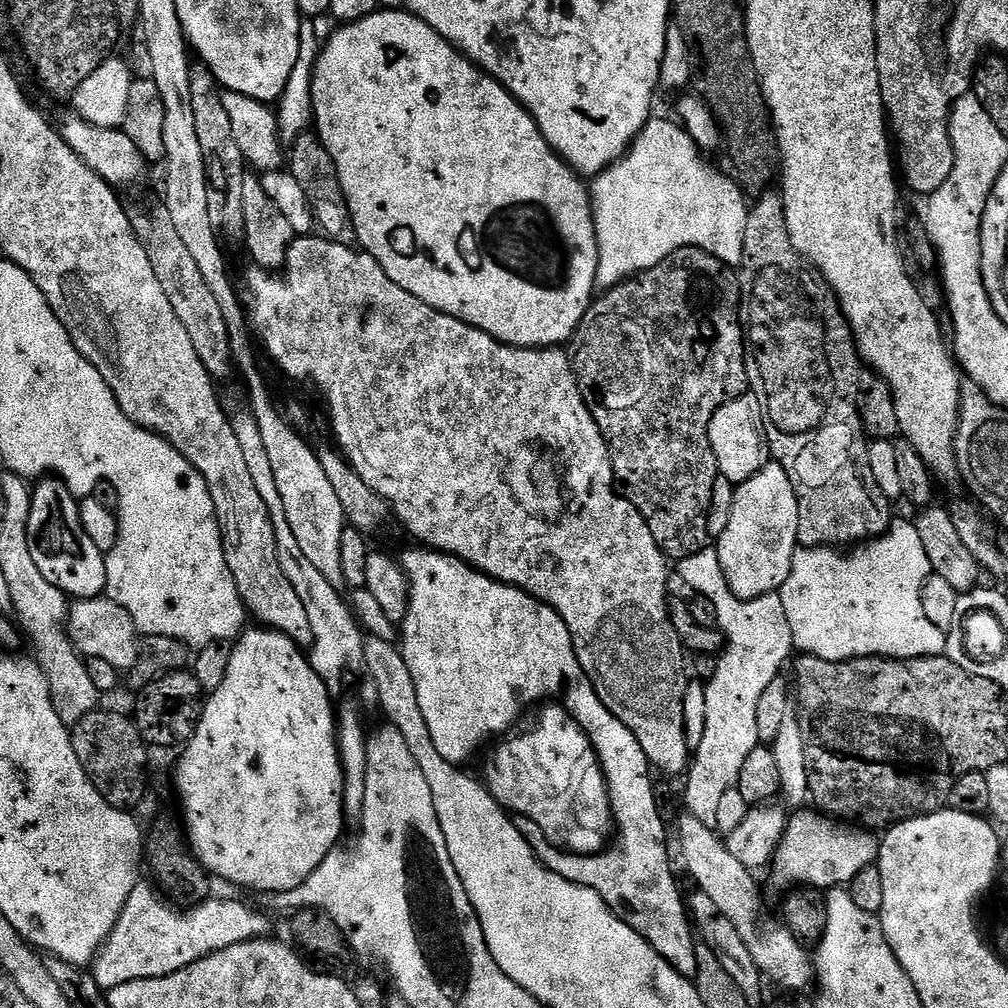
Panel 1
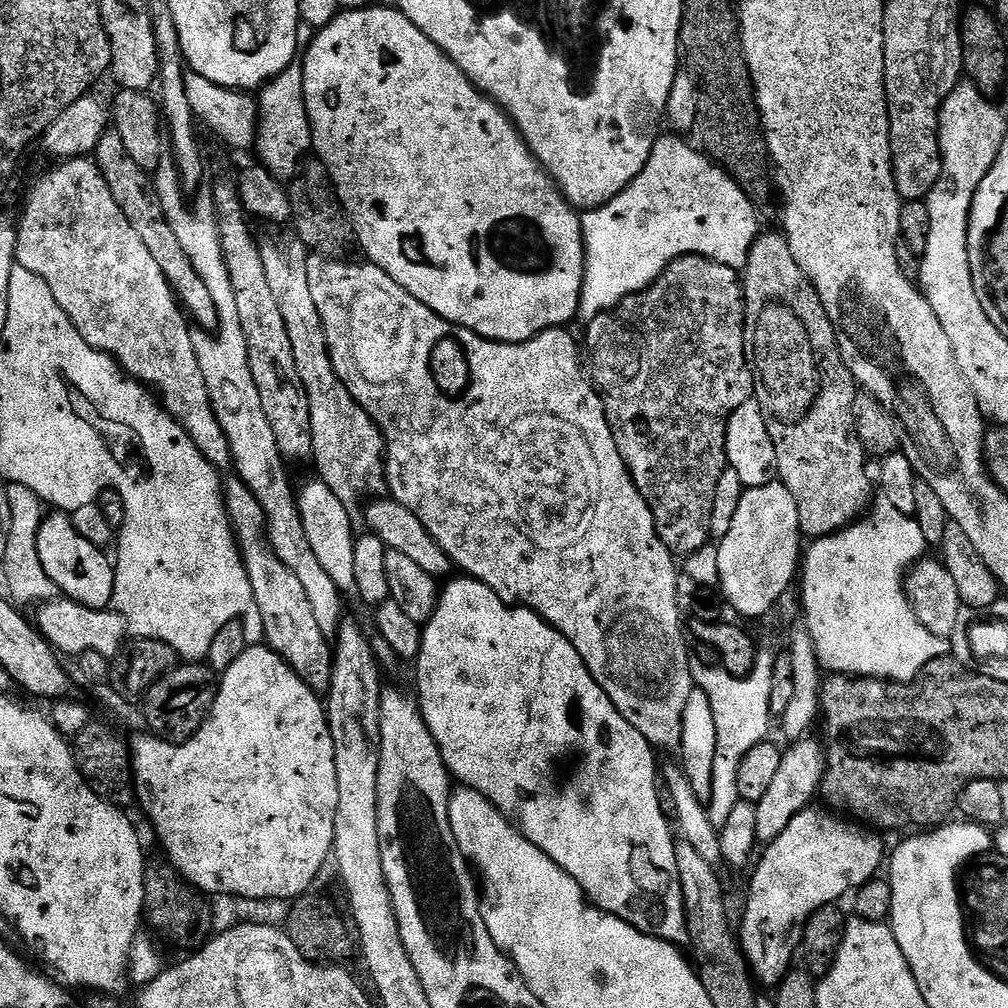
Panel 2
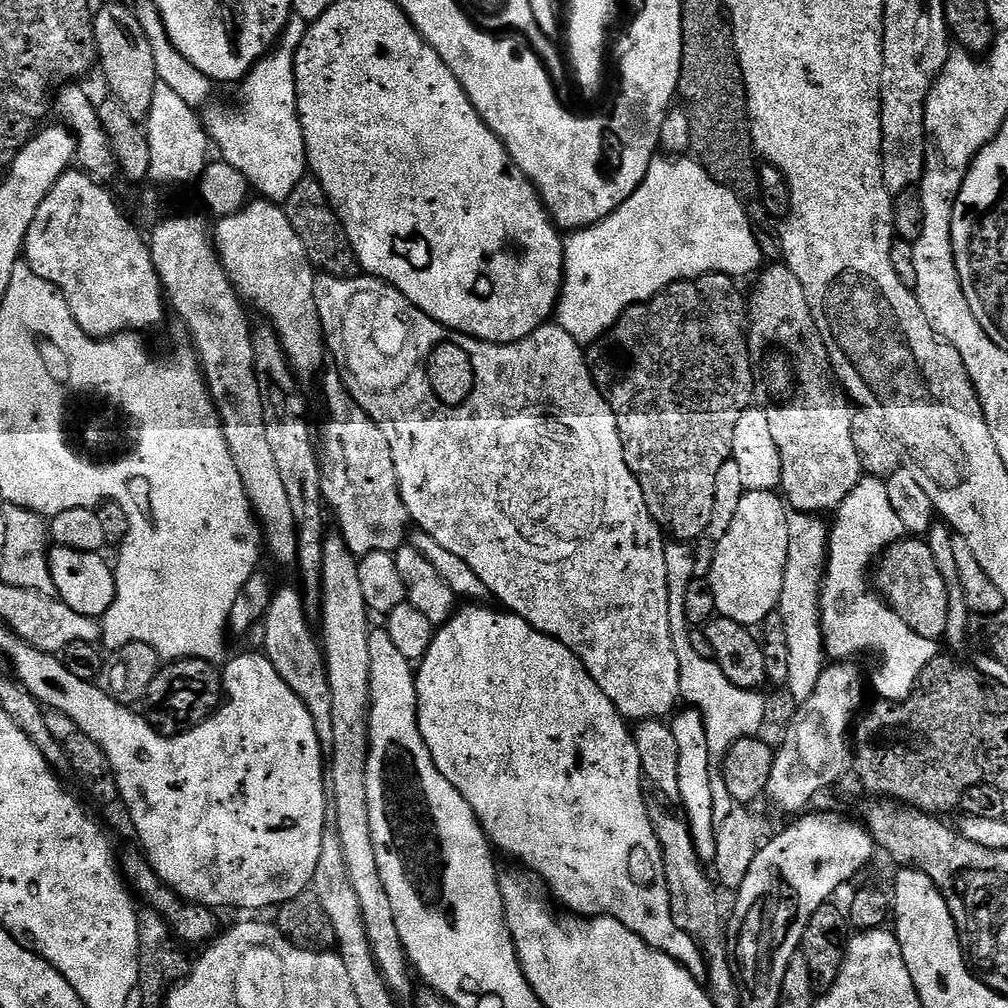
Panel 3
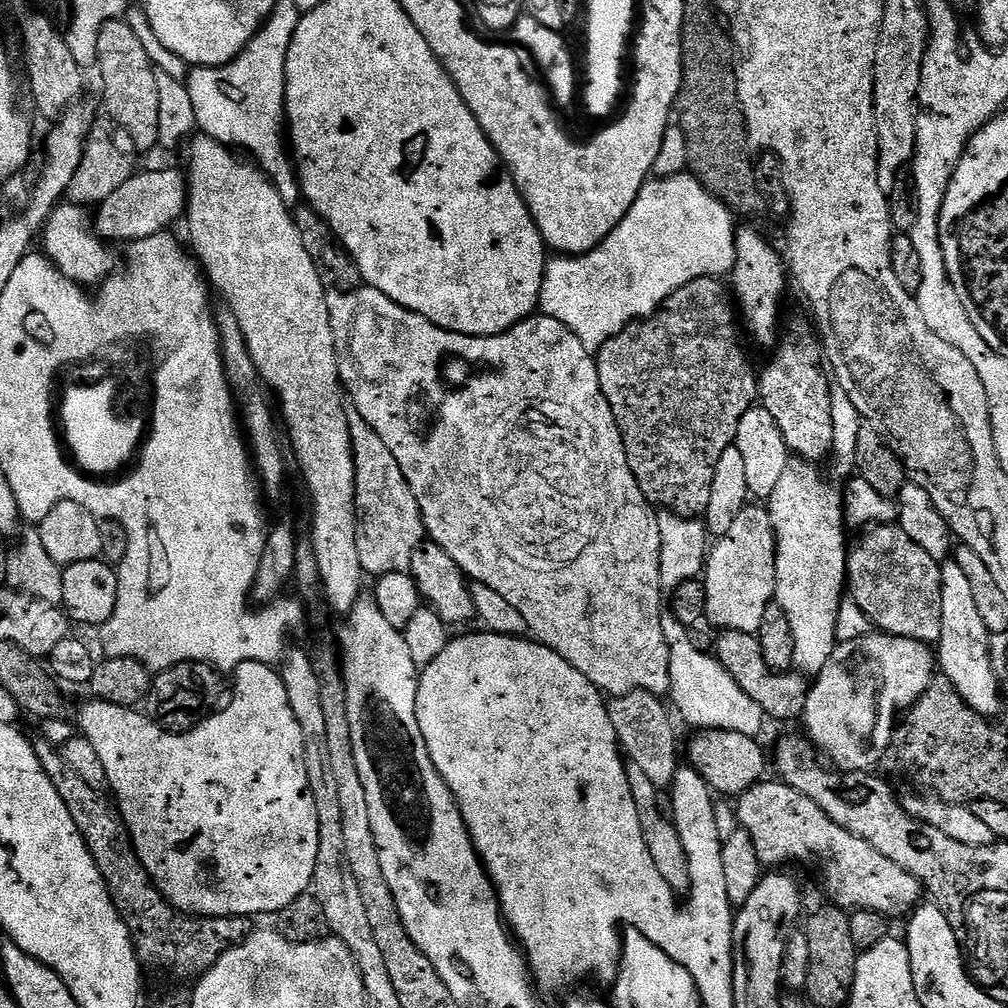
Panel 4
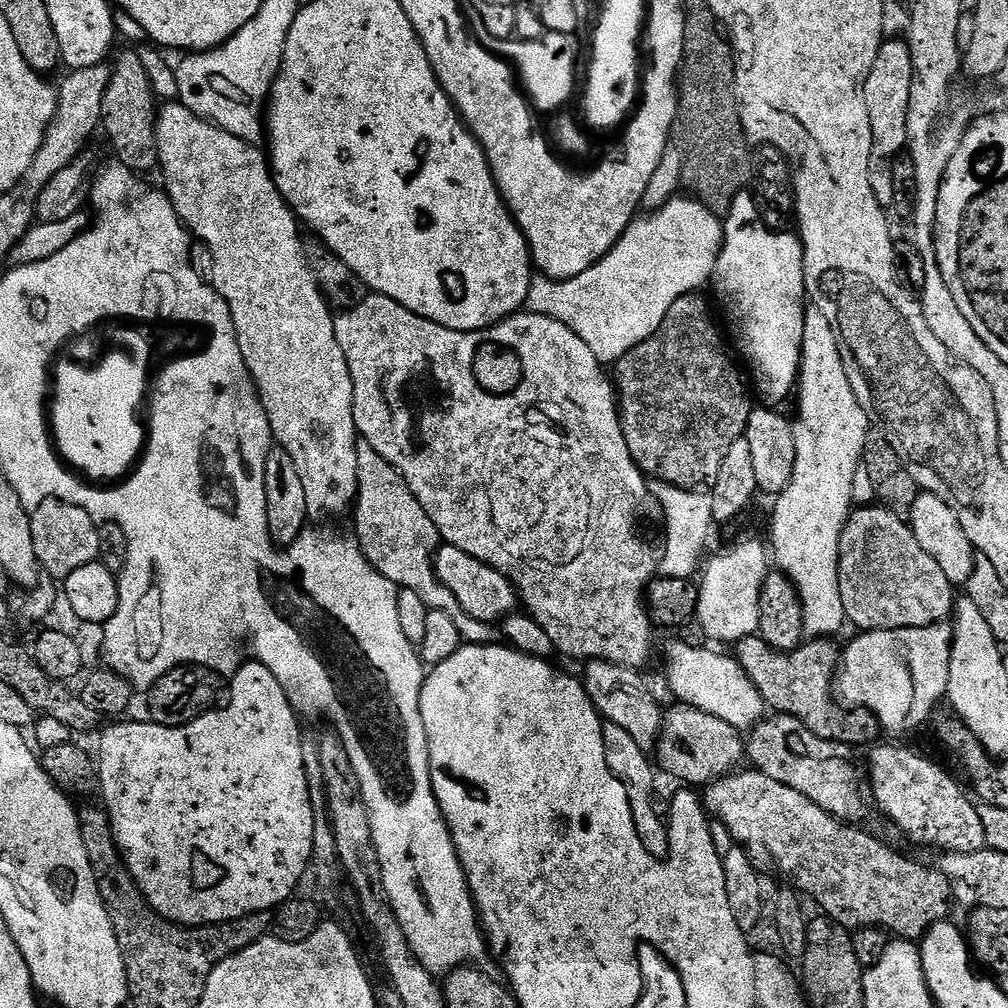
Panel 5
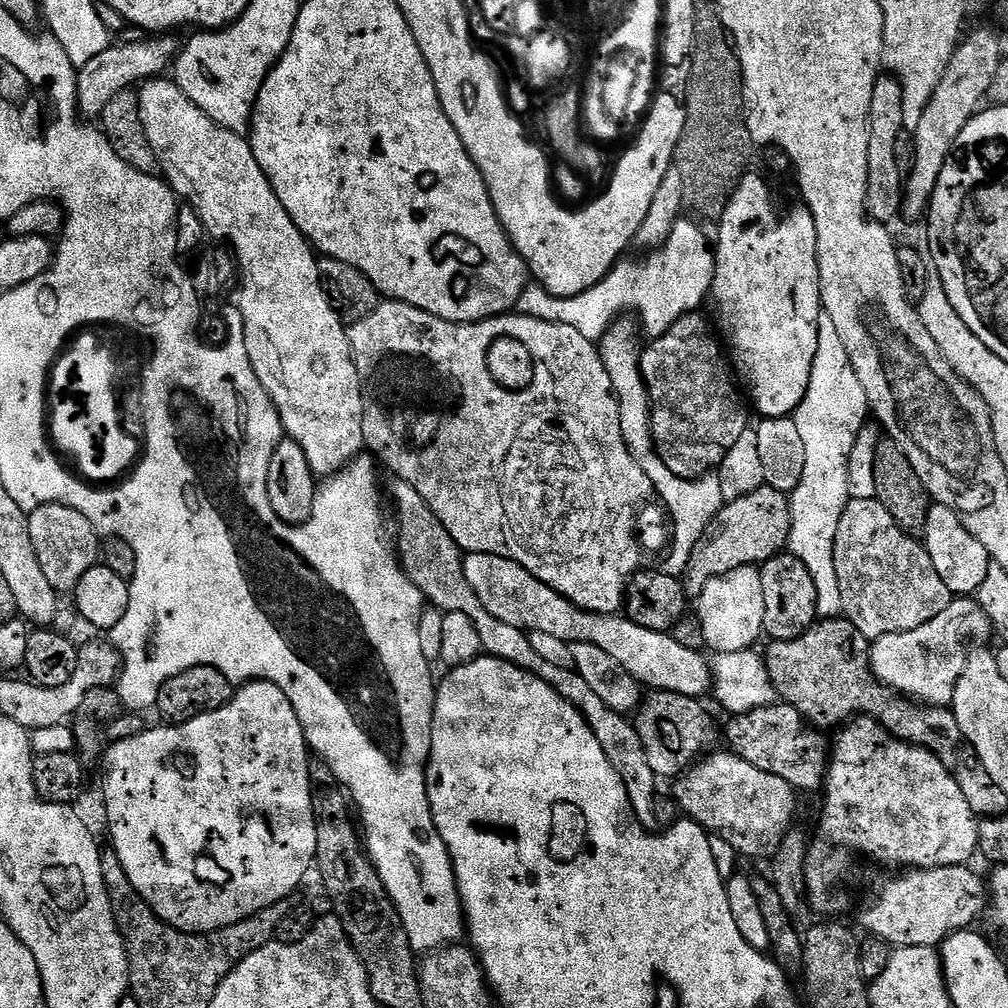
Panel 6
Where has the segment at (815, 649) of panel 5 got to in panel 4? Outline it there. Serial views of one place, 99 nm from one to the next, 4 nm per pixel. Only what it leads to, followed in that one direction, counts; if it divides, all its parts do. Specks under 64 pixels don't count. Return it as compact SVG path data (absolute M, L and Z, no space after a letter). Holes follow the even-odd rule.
M730 630L721 631L715 637L714 655L720 665L738 682L738 690L754 698L758 706L765 714L765 717L776 720L799 721L804 715L804 707L808 698L809 681L799 671L775 672L766 666L766 658L762 658L762 646L759 635L751 632L739 632Z

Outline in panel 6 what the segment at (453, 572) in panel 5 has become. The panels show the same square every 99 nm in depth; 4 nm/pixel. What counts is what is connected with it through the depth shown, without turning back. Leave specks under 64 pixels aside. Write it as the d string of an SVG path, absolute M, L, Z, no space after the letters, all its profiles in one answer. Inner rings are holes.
M470 552L464 558L464 573L466 582L470 582L470 590L478 594L482 606L486 606L498 622L507 622L509 626L522 628L527 633L542 631L564 640L568 645L590 642L599 646L623 668L630 670L637 682L648 690L700 698L707 688L709 691L713 687L714 677L709 661L704 661L703 651L687 649L667 632L646 630L646 626L638 626L627 615L607 616L582 610L510 558Z

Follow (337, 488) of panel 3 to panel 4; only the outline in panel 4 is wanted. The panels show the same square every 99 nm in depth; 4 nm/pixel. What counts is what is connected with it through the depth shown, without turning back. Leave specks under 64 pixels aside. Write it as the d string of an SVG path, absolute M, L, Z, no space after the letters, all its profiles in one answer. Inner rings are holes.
M355 414L349 415L348 425L356 463L356 529L362 570L372 578L408 572L414 550L426 539L418 498L414 498L414 490L410 490L410 482L406 482L406 474L402 474L398 458L390 454L390 446L378 438L375 430Z

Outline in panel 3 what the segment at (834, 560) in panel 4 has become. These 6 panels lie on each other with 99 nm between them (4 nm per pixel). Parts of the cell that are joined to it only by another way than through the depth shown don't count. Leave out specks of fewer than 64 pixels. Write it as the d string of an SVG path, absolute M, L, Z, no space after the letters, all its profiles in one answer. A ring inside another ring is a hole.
M795 510L788 513L788 529L790 530L790 550L786 554L786 574L782 578L782 594L780 595L779 613L786 630L786 643L790 649L790 678L786 685L786 691L793 696L796 702L810 698L810 694L814 694L814 686L818 686L818 678L822 678L826 667L826 653L824 651L824 635L822 634L822 626L820 625L820 590L824 587L824 572L828 568L828 534L830 531L827 523L823 524L821 517L816 514L807 512L798 512Z

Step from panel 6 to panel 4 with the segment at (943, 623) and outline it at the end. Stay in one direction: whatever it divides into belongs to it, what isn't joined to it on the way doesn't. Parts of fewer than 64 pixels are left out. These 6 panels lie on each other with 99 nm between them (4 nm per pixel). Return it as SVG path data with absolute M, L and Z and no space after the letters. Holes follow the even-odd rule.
M872 630L869 631L867 636L863 636L862 638L854 638L853 640L837 643L834 654L830 654L830 658L826 661L826 666L822 666L822 670L814 678L814 683L808 690L808 698L802 717L802 725L804 724L805 728L803 731L806 733L807 739L811 740L813 745L815 745L823 755L825 752L825 754L837 764L833 765L835 765L841 773L866 772L875 769L875 764L878 763L883 756L885 759L886 753L889 751L892 742L892 734L898 724L898 715L896 716L896 711L898 711L899 708L901 708L901 710L911 708L912 705L919 700L920 696L923 695L925 690L930 687L934 682L932 668L934 672L933 649L929 647L929 645L923 644L920 640L911 640L910 638L902 638L901 636L889 636L887 632Z

